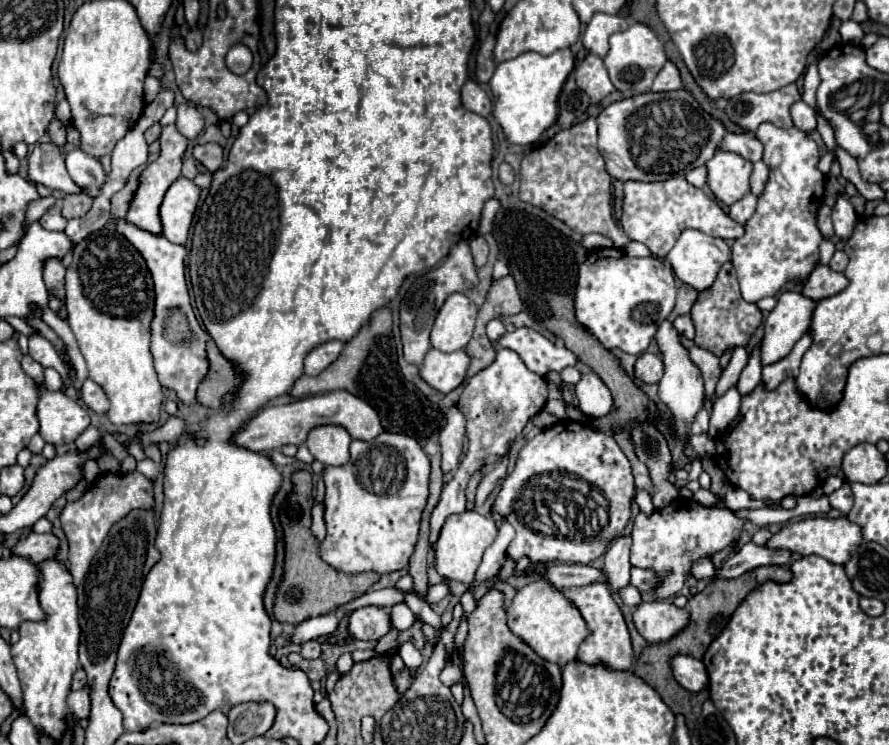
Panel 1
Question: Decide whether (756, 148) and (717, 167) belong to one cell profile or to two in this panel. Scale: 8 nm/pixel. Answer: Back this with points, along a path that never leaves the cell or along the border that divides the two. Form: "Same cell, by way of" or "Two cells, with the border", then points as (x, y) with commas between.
Two cells, with the border (719, 147), (722, 150), (727, 150), (728, 152), (739, 154), (742, 158), (749, 160), (753, 165)

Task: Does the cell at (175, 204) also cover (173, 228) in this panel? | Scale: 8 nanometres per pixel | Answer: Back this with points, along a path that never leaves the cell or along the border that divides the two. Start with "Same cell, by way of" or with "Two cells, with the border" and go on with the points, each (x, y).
Same cell, by way of (178, 217)

